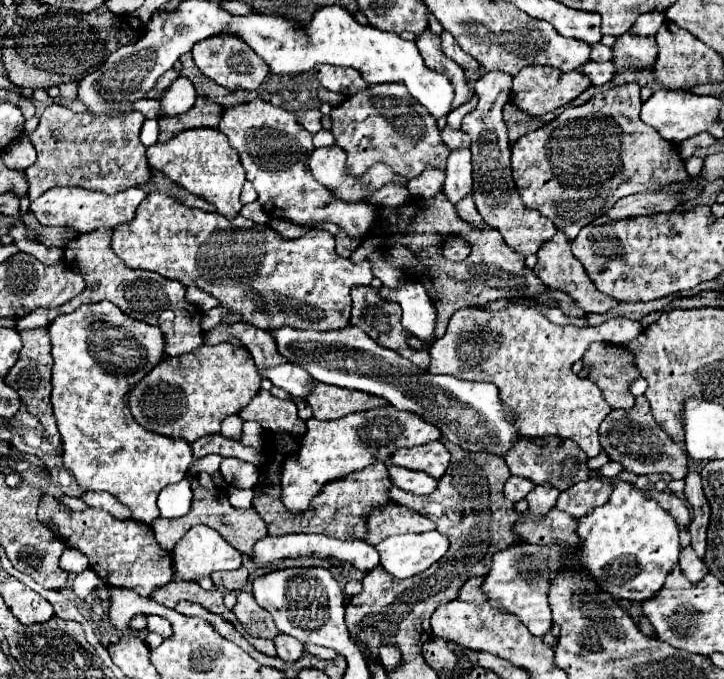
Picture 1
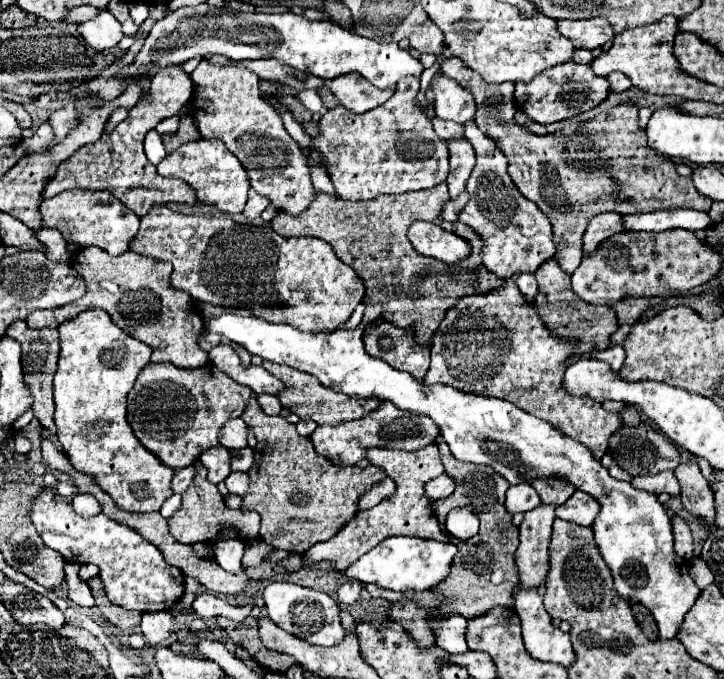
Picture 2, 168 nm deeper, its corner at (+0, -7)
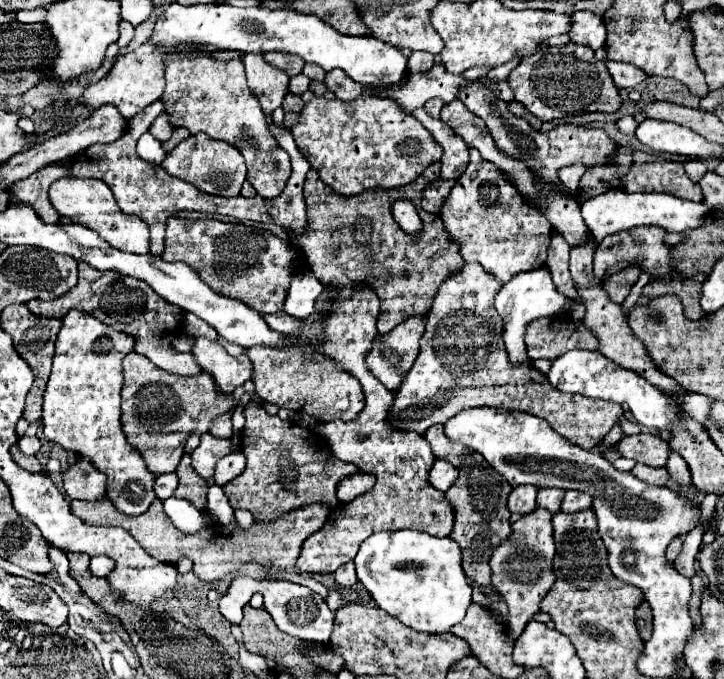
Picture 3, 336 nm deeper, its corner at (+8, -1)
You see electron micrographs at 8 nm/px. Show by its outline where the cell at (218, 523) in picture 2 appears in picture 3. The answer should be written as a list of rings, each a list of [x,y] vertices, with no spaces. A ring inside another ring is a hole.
[[[188,453],[182,455],[182,461],[180,461],[178,469],[176,469],[176,475],[178,475],[178,489],[174,491],[174,495],[192,501],[194,507],[198,507],[200,511],[204,511],[204,509],[206,509],[208,485],[206,485],[206,481],[194,471]]]

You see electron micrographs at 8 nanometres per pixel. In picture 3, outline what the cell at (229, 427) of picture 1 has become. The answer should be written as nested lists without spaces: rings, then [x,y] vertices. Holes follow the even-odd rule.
[[[224,413],[224,415],[218,415],[212,423],[210,423],[210,435],[214,435],[214,437],[220,437],[220,439],[224,439],[224,437],[232,437],[232,413]]]

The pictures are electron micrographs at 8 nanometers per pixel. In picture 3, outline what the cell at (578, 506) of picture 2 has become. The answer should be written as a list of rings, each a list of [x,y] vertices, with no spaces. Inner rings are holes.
[[[566,491],[564,501],[562,501],[562,511],[576,513],[580,509],[588,509],[590,505],[592,505],[592,495],[582,493],[582,491]]]

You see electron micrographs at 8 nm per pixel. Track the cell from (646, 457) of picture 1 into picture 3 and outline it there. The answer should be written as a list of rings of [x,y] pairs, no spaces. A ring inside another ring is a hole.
[[[640,433],[622,437],[622,441],[618,443],[618,453],[650,467],[664,467],[670,455],[670,447],[658,435]]]

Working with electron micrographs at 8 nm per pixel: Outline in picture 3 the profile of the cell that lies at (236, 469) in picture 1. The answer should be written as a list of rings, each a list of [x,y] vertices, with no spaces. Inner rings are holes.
[[[232,451],[230,455],[222,457],[216,465],[216,473],[214,473],[214,481],[216,485],[224,487],[226,483],[230,483],[232,479],[236,479],[246,467],[246,457],[242,451]]]

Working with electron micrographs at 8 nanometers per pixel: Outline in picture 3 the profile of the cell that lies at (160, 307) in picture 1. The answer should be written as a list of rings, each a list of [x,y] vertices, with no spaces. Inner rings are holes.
[[[78,263],[78,267],[80,281],[72,291],[68,291],[68,295],[62,295],[52,301],[30,301],[30,311],[36,315],[48,315],[56,319],[62,319],[70,309],[84,311],[102,321],[104,325],[116,327],[116,331],[130,333],[136,339],[134,351],[146,355],[160,369],[184,377],[200,373],[200,367],[196,367],[196,361],[190,353],[178,353],[172,349],[172,339],[180,335],[180,307],[174,307],[168,301],[160,299],[156,291],[152,291],[146,283],[140,283],[136,279],[112,275],[112,271],[96,271],[94,267],[88,267],[88,263]]]

